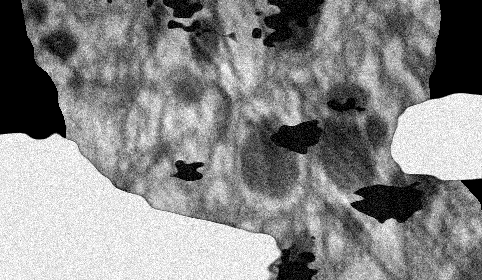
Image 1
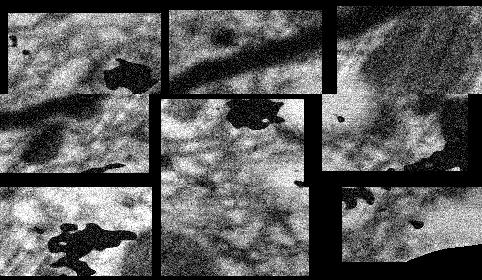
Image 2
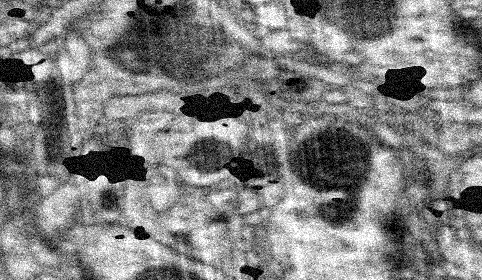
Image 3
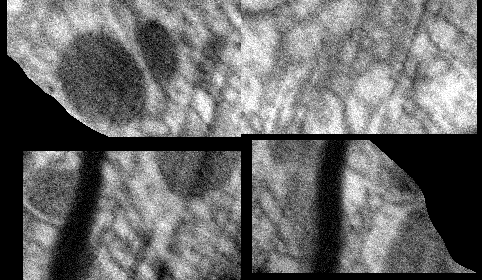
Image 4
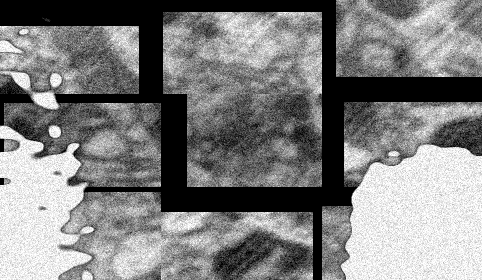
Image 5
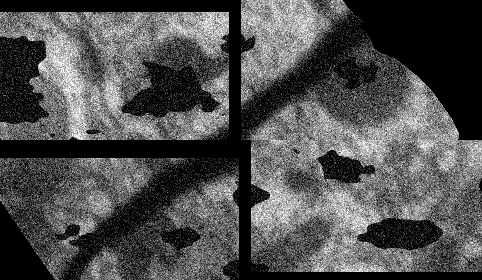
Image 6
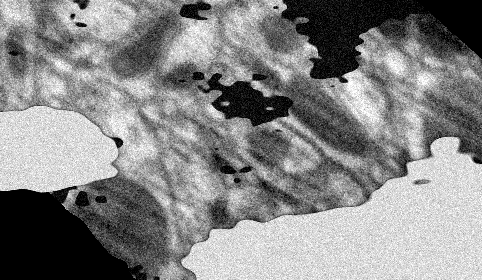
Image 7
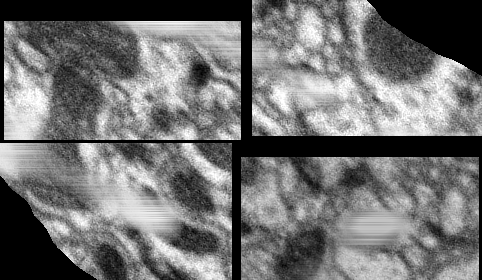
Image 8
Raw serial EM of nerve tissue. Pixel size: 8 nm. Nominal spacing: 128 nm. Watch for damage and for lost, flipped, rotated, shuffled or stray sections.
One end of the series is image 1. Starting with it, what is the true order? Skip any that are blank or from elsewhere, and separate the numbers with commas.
1, 5, 8, 2, 7, 6, 3, 4

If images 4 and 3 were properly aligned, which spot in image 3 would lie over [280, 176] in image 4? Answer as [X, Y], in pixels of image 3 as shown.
[142, 71]

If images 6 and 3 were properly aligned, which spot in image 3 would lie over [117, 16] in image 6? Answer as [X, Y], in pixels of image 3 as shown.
[402, 136]

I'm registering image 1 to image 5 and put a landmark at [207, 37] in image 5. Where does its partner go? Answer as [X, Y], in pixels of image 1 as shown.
[183, 84]

